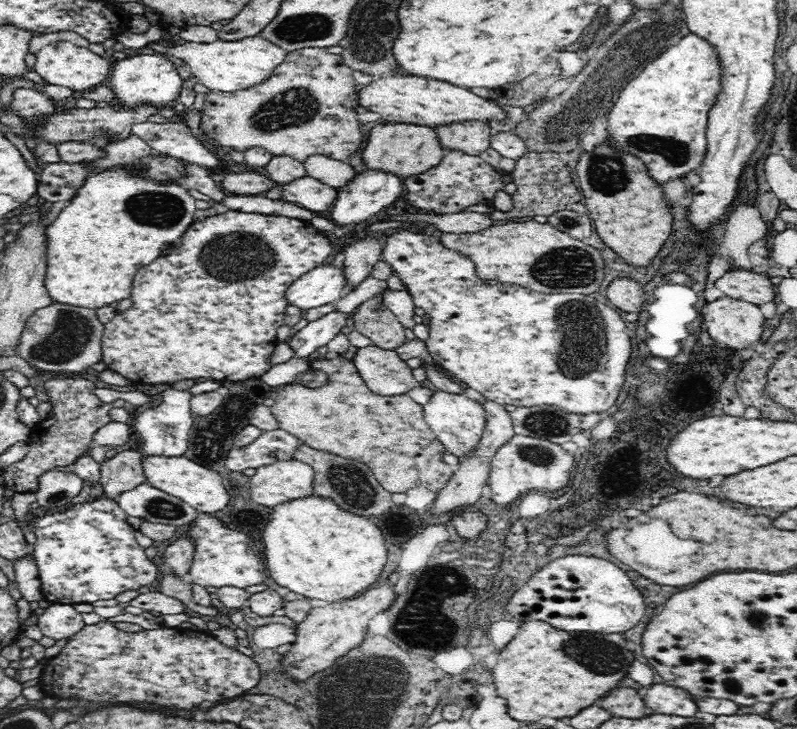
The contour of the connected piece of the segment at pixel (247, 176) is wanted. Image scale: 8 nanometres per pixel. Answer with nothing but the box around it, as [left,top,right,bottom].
[219,171,276,195]

